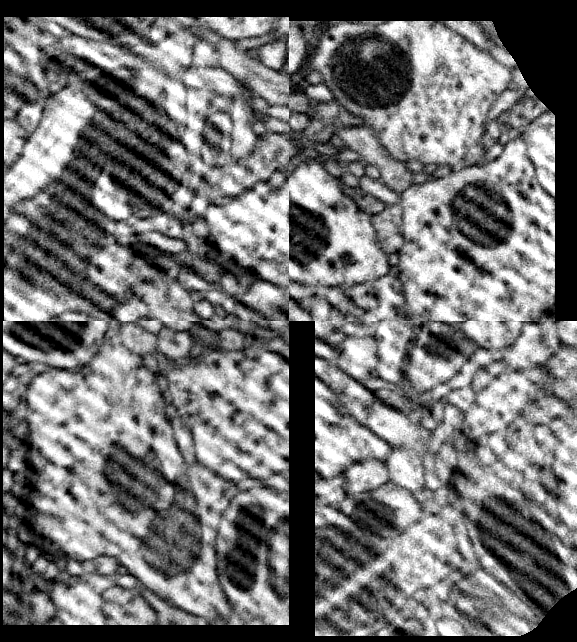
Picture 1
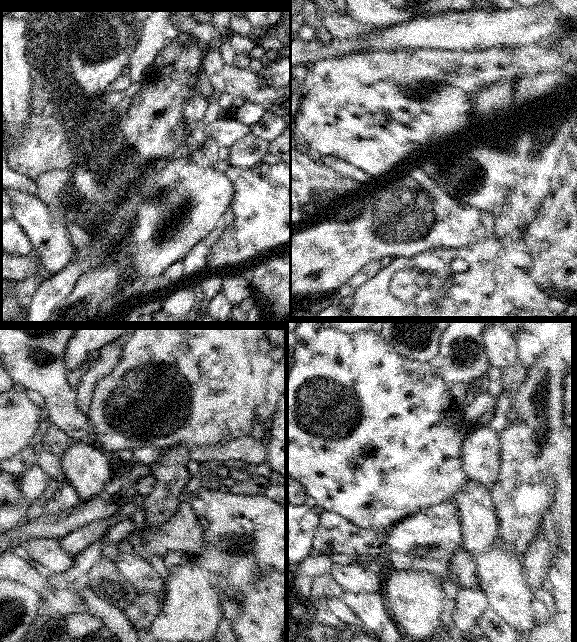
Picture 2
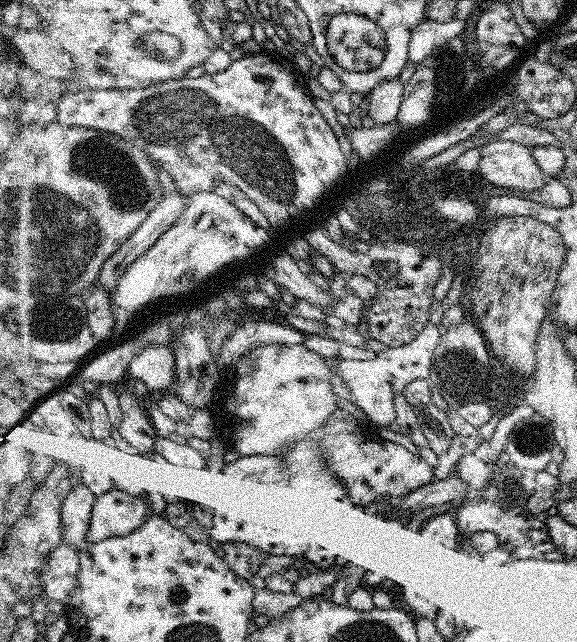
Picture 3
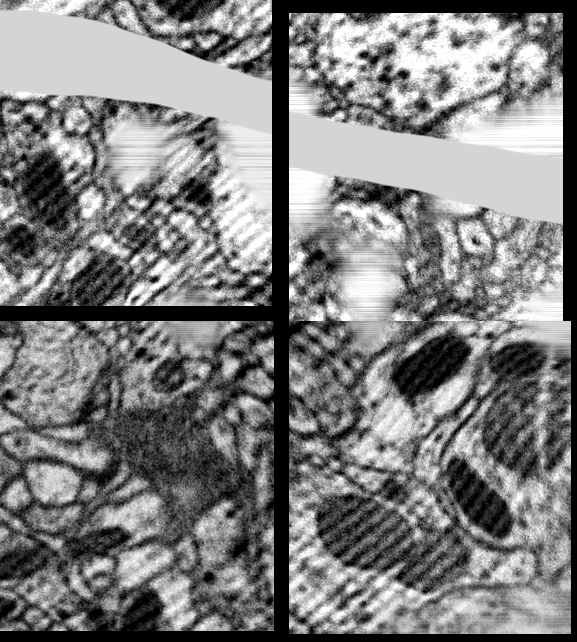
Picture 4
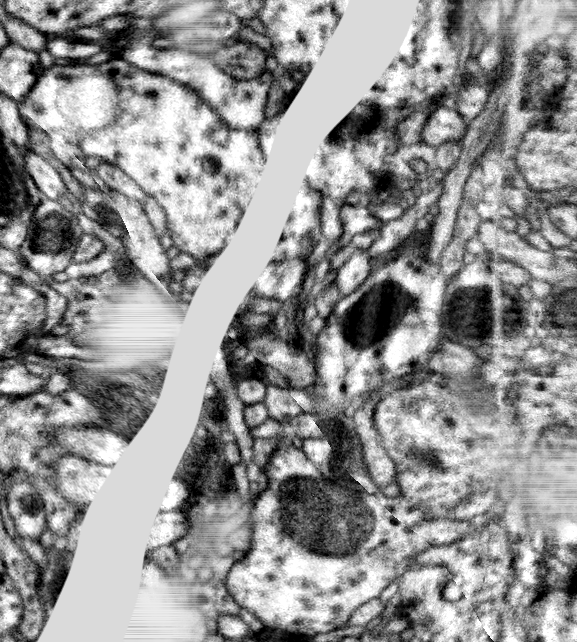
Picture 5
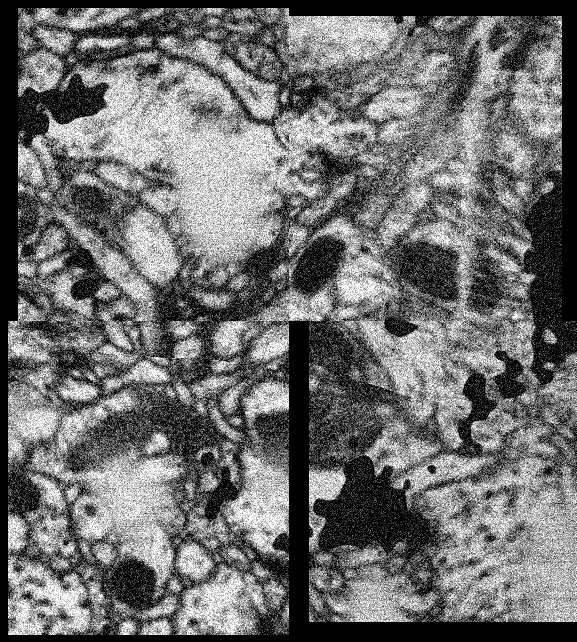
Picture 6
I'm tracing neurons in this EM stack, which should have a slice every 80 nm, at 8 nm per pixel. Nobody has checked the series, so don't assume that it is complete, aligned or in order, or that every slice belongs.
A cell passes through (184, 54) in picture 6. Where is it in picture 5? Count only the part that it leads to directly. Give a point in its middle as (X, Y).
(242, 104)

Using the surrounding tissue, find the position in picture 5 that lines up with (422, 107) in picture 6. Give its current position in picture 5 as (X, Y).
(469, 140)

